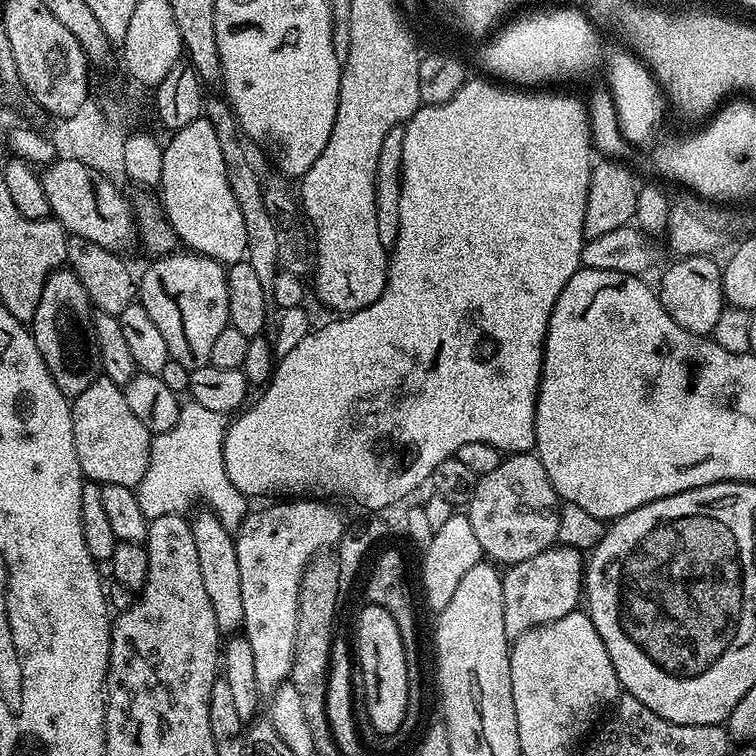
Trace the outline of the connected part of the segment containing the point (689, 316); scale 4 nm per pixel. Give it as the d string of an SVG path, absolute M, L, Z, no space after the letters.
M711 255L682 256L673 259L673 264L660 276L658 295L666 314L695 336L708 336L718 322L718 314L726 307L724 298L724 274L721 265L712 261Z

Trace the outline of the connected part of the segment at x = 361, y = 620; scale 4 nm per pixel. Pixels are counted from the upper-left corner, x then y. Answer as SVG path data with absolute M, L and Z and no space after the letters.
M365 603L365 608L361 610L356 616L356 644L354 640L354 660L358 665L358 684L364 687L364 708L362 704L362 712L368 715L368 724L377 732L380 736L385 736L385 738L391 738L399 727L402 726L402 720L406 718L407 710L407 696L408 696L408 678L407 678L407 660L406 660L406 650L403 648L402 634L399 632L399 627L394 618L391 617L390 611L383 609L382 606L374 605L372 603Z

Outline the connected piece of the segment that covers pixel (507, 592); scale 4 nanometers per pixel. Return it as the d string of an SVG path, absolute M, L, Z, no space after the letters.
M551 546L532 558L511 565L503 573L502 606L504 625L510 638L521 636L531 628L544 625L577 611L586 588L586 560L576 548Z

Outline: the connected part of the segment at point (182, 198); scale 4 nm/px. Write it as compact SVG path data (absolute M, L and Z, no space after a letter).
M201 118L175 129L169 136L172 137L163 145L158 200L172 233L189 252L209 256L225 266L237 264L248 255L246 225L234 190L230 190L214 126Z

